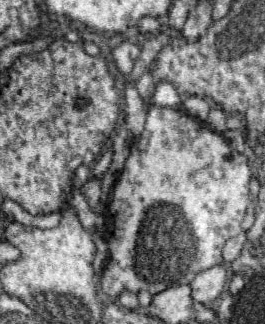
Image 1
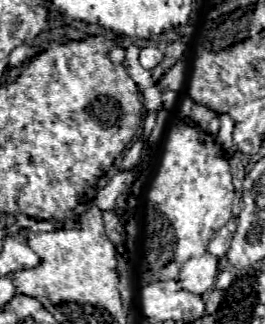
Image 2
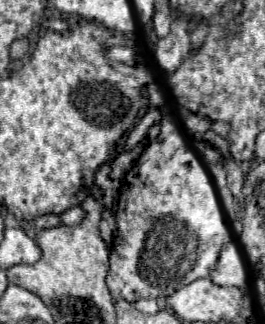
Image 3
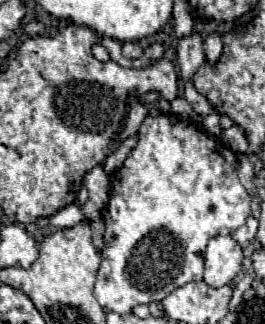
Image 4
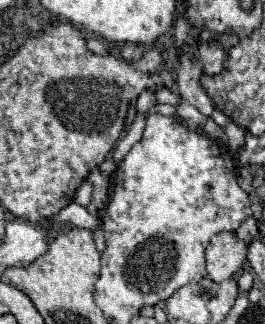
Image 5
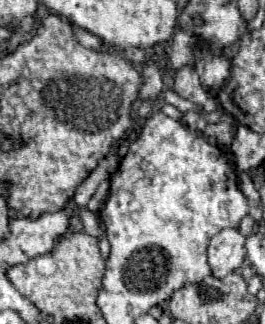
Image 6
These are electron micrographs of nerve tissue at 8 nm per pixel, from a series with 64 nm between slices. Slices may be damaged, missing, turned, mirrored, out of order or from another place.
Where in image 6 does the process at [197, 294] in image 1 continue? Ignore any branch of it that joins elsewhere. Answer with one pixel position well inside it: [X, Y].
[227, 251]

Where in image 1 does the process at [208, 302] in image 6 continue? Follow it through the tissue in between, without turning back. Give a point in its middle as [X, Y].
[173, 307]

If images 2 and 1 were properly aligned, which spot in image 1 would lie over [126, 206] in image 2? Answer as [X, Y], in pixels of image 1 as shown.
[108, 201]

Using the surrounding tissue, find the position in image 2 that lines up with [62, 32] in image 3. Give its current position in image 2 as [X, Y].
[66, 39]

